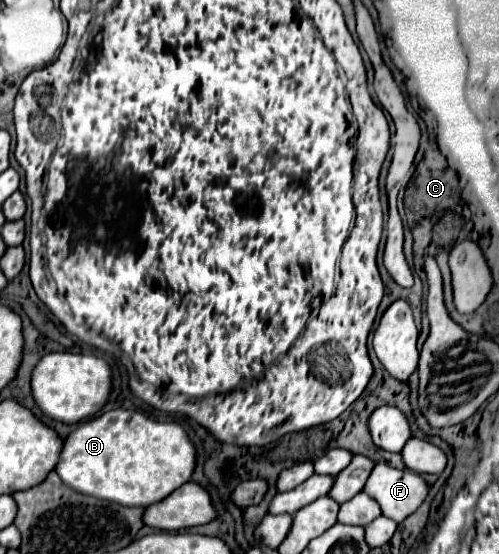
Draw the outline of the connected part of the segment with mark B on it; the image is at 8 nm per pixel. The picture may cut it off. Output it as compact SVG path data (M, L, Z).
M110 410L94 420L82 422L66 440L60 460L56 464L56 472L60 478L82 494L90 494L102 500L112 500L124 506L150 506L156 504L172 490L180 488L182 484L190 482L192 472L196 466L196 448L188 438L188 432L176 422L156 422L140 412L134 410Z

